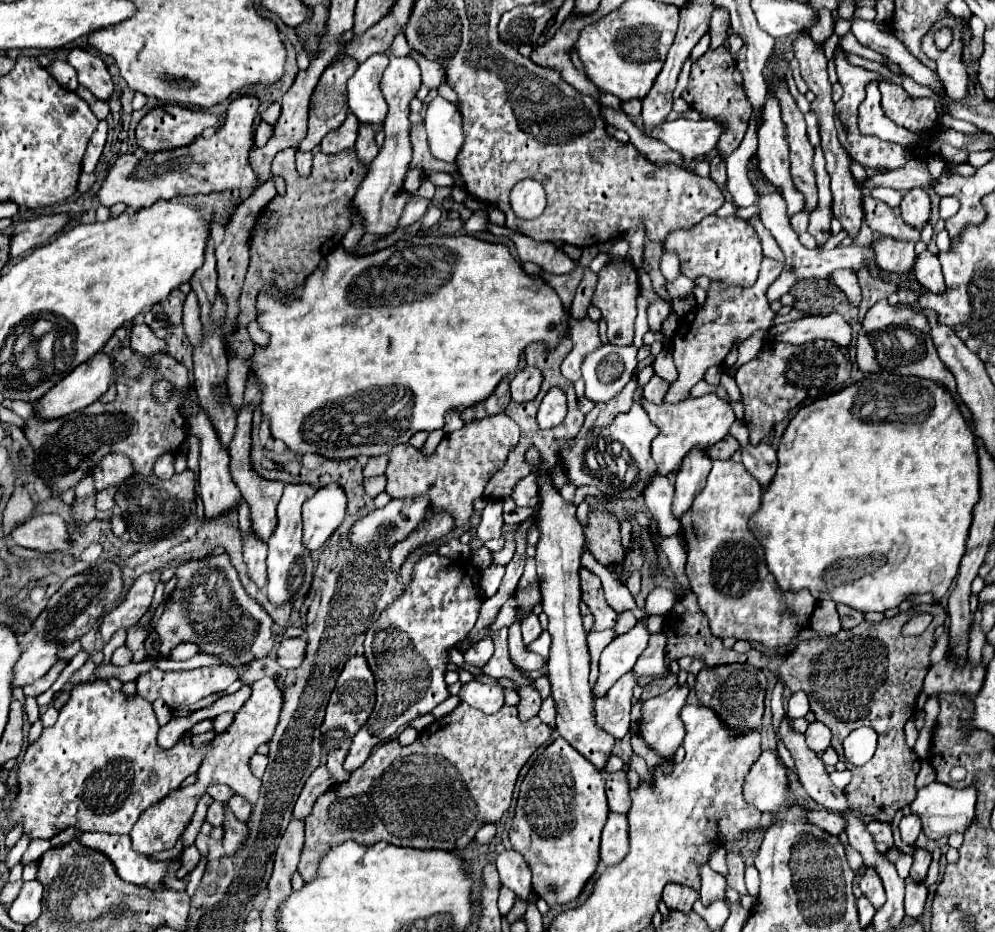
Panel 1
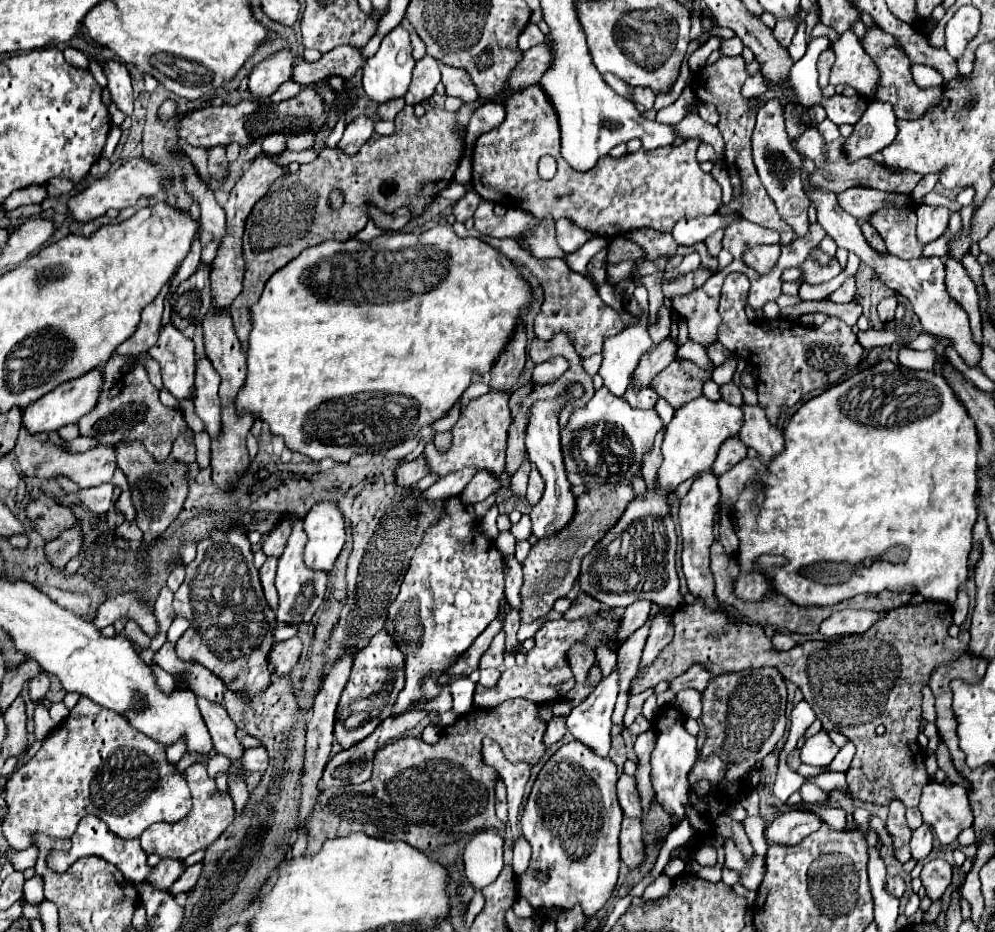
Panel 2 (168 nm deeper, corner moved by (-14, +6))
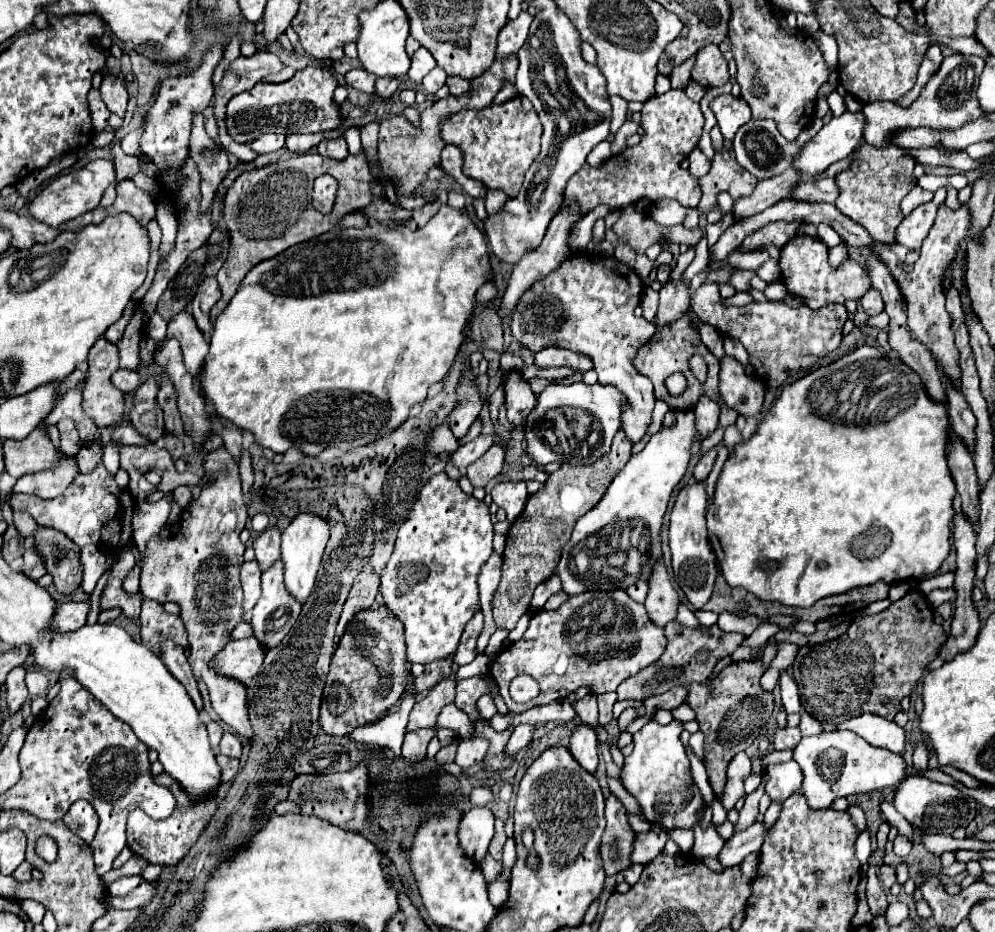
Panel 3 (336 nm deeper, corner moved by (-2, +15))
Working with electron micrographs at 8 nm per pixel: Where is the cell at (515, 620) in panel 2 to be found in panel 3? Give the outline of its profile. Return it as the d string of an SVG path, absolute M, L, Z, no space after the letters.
M492 552L490 560L486 560L486 564L482 566L482 572L478 574L478 590L480 590L480 604L482 604L482 614L484 614L484 632L480 632L478 640L476 640L476 648L482 654L488 646L490 636L496 632L496 624L492 618L492 594L498 588L500 582L500 574L502 574L502 556L498 556L496 552Z

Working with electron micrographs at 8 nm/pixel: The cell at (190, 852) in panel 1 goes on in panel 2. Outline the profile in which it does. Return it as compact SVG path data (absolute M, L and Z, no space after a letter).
M200 861L200 863L190 865L190 867L180 875L180 879L178 879L178 881L176 881L168 891L170 891L172 895L178 895L178 893L188 891L190 887L194 887L194 885L196 885L196 881L198 881L200 873L202 873L202 861Z

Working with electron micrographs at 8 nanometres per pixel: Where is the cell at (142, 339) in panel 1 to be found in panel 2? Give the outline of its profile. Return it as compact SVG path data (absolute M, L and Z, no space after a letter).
M172 323L162 325L160 337L148 355L160 363L164 387L178 399L190 399L196 369L192 339L186 339Z

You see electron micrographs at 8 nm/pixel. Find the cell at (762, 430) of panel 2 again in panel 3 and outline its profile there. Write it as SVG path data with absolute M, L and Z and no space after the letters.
M720 358L720 394L724 402L742 416L756 416L764 402L764 384L756 376L746 376L744 366L732 358Z

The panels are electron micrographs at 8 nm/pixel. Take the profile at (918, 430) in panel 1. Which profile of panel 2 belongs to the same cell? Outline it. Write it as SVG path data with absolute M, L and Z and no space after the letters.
M880 361L874 367L868 367L854 377L846 379L840 385L830 387L818 397L812 397L808 403L804 403L794 417L790 419L788 427L784 429L786 447L784 451L774 457L766 469L766 473L760 477L762 483L766 483L766 499L762 503L762 509L758 511L758 505L754 503L754 491L746 489L742 497L738 499L738 507L734 509L734 531L740 539L738 549L738 563L744 571L752 569L752 561L762 555L782 555L788 559L788 563L782 569L770 569L766 575L772 581L772 587L776 593L786 595L796 605L834 605L844 599L850 599L860 593L876 595L884 589L894 593L920 593L928 601L944 601L954 603L958 597L958 587L968 575L968 553L972 549L972 527L976 523L978 515L978 433L974 429L974 421L970 421L970 415L966 413L962 401L954 397L954 391L946 385L944 377L938 377L930 371L912 371L902 365L894 365L892 361Z

